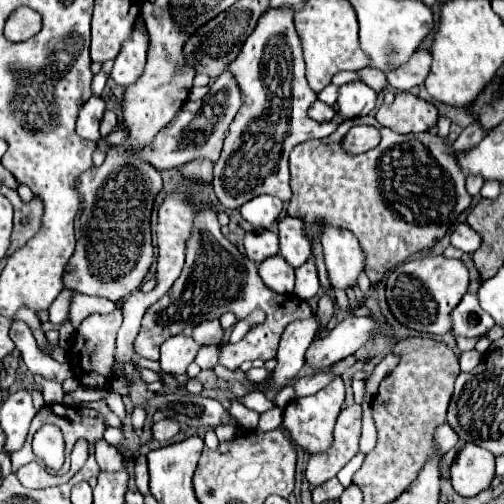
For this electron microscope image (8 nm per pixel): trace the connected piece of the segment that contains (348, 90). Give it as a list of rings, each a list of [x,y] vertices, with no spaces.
[[[352,82],[352,84],[340,86],[338,112],[344,118],[368,116],[374,110],[374,106],[376,106],[376,92],[364,82]]]

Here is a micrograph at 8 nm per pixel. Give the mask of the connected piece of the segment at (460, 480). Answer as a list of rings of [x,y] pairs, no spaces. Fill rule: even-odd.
[[[464,444],[452,464],[450,480],[464,498],[480,494],[494,480],[494,454],[476,444]]]

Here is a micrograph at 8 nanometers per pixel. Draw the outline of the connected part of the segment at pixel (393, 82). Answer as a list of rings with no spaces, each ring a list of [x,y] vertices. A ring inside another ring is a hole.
[[[418,50],[412,54],[412,60],[408,60],[408,64],[394,68],[386,76],[388,76],[388,84],[394,90],[410,90],[420,82],[424,82],[428,72],[430,72],[430,52]]]

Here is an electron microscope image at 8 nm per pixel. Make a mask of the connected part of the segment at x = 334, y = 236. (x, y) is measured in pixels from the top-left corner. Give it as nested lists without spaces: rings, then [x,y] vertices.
[[[324,226],[322,246],[332,290],[356,286],[356,278],[364,270],[364,252],[356,236],[344,228]]]

